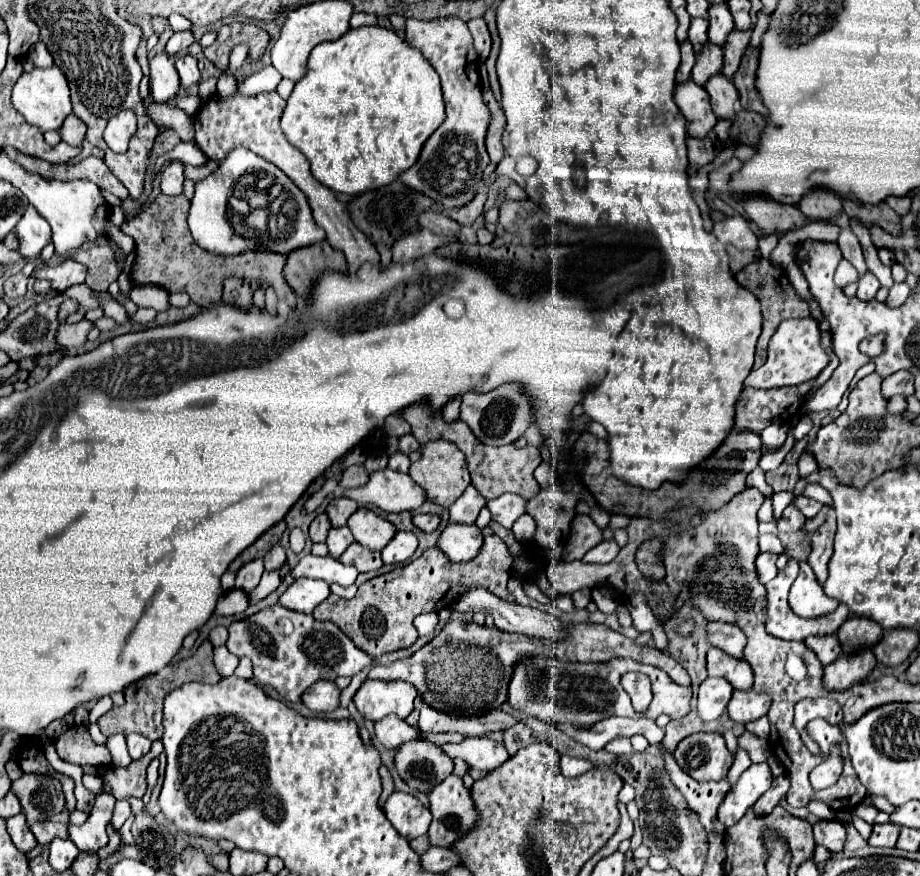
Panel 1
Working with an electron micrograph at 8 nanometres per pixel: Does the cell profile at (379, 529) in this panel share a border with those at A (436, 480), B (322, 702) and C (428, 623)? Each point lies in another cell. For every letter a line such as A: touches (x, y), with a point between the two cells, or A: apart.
A: apart
B: apart
C: apart

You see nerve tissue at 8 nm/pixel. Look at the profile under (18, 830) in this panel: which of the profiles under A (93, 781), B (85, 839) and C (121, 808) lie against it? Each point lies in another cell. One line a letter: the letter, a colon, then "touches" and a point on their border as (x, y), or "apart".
A: apart
B: apart
C: apart

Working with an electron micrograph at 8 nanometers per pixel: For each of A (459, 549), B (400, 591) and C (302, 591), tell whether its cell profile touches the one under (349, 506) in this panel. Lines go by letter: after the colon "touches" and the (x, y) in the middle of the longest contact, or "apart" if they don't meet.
A: apart
B: apart
C: apart

